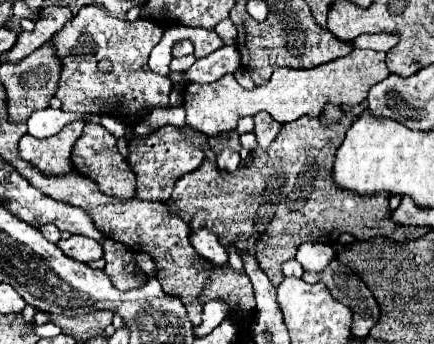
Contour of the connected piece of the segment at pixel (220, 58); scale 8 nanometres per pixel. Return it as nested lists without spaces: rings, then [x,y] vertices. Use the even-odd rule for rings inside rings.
[[[236,45],[223,46],[205,58],[199,58],[187,72],[185,82],[215,82],[223,74],[233,74],[241,67]]]

